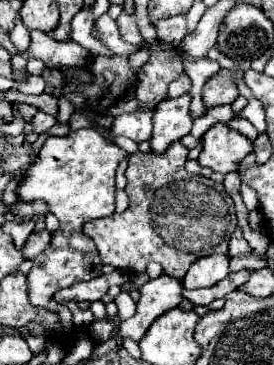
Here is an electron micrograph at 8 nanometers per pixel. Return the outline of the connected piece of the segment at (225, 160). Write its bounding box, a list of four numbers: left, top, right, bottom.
[199,122,253,174]

